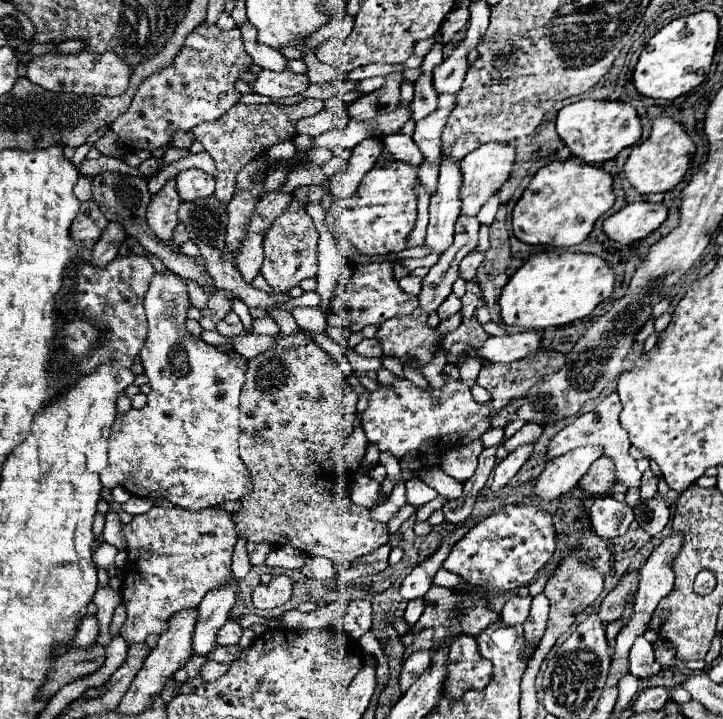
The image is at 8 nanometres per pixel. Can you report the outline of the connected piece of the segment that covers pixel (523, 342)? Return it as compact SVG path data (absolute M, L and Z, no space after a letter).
M536 331L504 335L504 337L488 337L486 343L478 349L478 353L484 361L508 363L508 361L516 361L520 357L526 357L528 353L538 351L542 347L540 339L542 337Z

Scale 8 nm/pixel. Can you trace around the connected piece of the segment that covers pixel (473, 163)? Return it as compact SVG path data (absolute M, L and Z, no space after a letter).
M480 145L476 151L468 153L460 161L460 175L462 175L462 187L460 187L460 215L474 217L480 207L498 191L498 187L508 179L514 163L514 145Z

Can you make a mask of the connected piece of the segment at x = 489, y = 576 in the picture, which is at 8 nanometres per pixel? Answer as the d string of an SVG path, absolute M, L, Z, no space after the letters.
M504 505L498 513L486 517L482 523L472 527L450 551L444 561L444 569L458 573L464 581L478 585L482 591L476 597L494 597L506 591L512 591L520 585L526 585L534 579L534 575L544 567L544 563L552 557L556 549L554 543L554 523L550 513L540 509L538 505Z

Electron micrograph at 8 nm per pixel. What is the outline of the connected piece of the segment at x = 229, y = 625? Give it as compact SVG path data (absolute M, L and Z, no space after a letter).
M228 619L216 633L216 645L220 647L228 647L228 645L236 645L242 637L242 627L238 625L238 621Z

